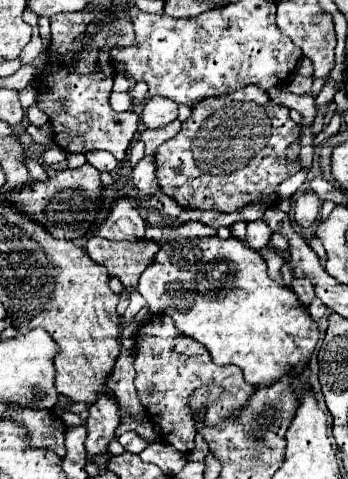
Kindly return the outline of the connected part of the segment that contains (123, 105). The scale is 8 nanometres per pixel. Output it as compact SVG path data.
M115 93L111 94L111 107L116 112L129 111L132 105L132 98L129 93Z

